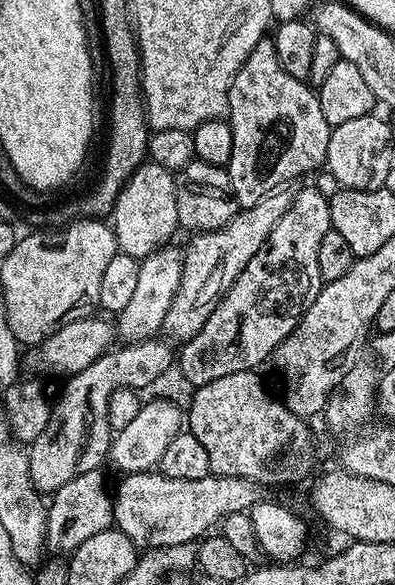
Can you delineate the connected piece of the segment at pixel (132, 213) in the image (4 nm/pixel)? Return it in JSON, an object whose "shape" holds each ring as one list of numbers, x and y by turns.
{"shape":[[148,159,137,167,137,170,130,175,128,181,121,189,121,193,114,203,114,209,110,216,110,224,116,236,117,250,137,259,149,257,156,249,162,248,173,240,172,236,180,229,178,219,178,199,176,198,176,178,173,170,162,167]]}

